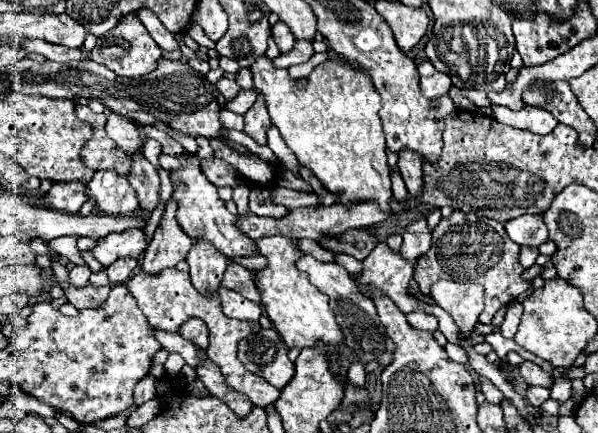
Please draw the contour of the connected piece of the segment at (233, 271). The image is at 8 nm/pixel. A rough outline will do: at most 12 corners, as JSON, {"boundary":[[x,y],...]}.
{"boundary":[[230,262],[222,286],[260,304],[252,272]]}

